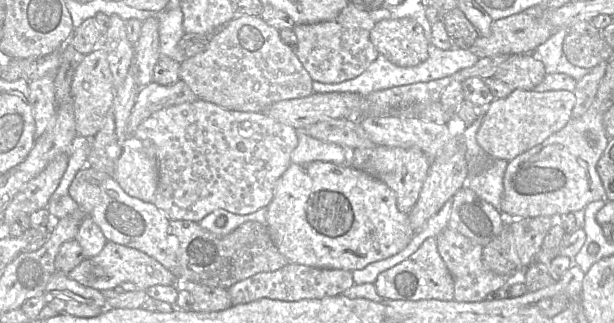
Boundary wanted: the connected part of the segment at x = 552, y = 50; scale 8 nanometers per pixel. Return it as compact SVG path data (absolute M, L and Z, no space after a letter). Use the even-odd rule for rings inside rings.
M556 30L542 45L538 46L533 57L543 62L547 74L563 73L579 82L591 69L584 69L572 65L563 52L563 42L569 31Z

